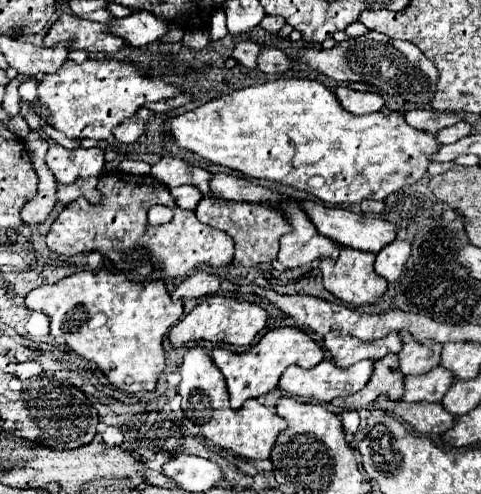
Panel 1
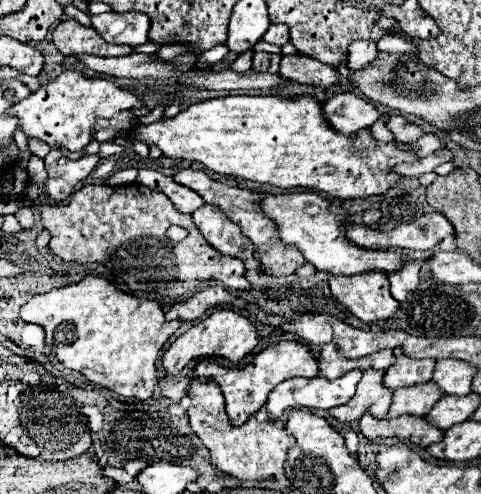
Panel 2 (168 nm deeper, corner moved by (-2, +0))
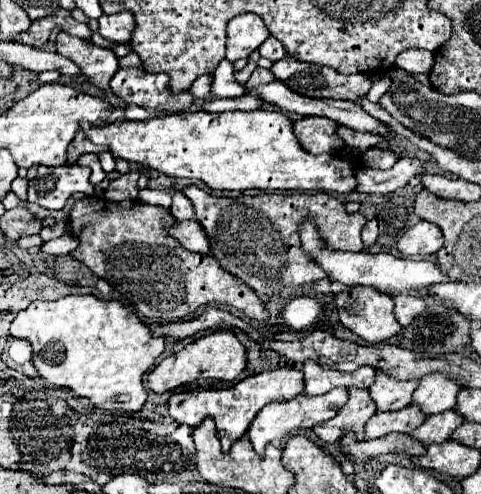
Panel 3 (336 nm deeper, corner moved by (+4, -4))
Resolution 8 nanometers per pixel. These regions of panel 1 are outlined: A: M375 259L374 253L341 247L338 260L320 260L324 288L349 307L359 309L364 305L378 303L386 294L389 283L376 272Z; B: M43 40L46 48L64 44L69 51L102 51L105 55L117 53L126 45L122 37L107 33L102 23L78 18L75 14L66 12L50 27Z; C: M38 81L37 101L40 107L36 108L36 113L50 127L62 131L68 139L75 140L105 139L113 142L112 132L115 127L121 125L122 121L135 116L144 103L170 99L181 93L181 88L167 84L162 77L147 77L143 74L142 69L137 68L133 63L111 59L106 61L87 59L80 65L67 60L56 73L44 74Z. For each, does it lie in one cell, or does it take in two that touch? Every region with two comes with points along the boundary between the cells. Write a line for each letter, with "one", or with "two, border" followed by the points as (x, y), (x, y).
A: one
B: one
C: one

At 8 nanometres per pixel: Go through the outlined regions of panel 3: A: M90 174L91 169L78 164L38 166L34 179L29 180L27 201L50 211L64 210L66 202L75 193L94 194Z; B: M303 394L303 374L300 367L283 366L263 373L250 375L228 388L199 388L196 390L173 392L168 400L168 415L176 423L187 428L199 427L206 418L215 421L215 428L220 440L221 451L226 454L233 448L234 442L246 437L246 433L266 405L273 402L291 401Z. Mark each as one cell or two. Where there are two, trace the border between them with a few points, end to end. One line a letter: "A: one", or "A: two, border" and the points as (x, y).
A: one
B: one

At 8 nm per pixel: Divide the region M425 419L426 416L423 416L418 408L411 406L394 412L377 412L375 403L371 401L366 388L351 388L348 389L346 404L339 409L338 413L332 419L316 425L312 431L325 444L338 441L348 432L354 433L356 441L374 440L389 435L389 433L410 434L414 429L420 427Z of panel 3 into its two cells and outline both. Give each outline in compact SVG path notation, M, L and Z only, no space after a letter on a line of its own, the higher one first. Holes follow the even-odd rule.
M351 388L348 389L346 404L339 409L338 413L336 413L332 419L316 425L312 431L314 431L316 437L325 444L338 441L348 432L354 433L356 441L362 441L364 440L365 424L376 412L375 403L371 401L369 391L367 391L366 388Z
M411 406L394 412L376 412L365 424L364 440L374 440L389 433L410 434L425 419L418 408Z

